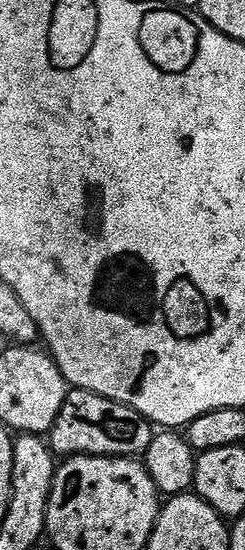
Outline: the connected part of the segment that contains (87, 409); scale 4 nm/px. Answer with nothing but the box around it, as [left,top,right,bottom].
[48,389,156,457]

